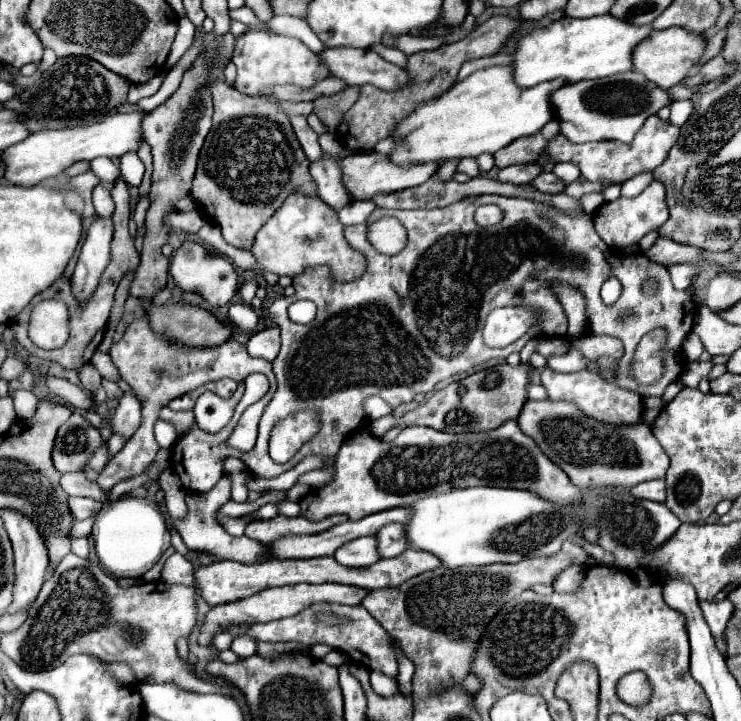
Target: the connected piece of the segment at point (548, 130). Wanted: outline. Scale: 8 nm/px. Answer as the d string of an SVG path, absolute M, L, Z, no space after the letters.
M551 120L543 130L539 130L535 136L525 136L515 142L511 142L507 148L501 148L495 152L495 166L507 168L513 164L531 164L537 162L537 158L543 154L547 144L559 134L559 120Z

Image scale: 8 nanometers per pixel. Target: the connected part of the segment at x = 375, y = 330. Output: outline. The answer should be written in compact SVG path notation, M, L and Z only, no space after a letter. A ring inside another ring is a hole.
M495 194L467 196L439 210L375 208L369 218L375 220L383 216L399 218L409 232L409 242L399 254L379 254L365 238L367 224L347 226L345 240L367 258L365 274L351 282L337 282L331 278L329 266L307 268L293 278L295 294L271 304L269 314L281 328L283 342L279 356L273 360L273 368L277 368L277 390L259 422L257 444L251 452L239 452L227 446L231 422L217 434L209 434L193 424L173 446L173 466L183 468L175 472L185 490L211 490L223 476L223 460L227 456L241 458L247 470L257 478L277 478L301 462L305 454L323 454L333 464L343 440L365 426L365 398L381 396L389 406L397 408L399 404L411 402L419 392L431 392L437 382L453 374L467 372L491 358L505 360L511 352L521 352L533 334L521 336L507 348L489 348L481 338L489 312L499 306L539 310L543 314L543 334L549 338L567 338L567 316L553 292L555 282L569 282L585 296L589 334L607 334L623 340L623 362L609 374L603 374L607 382L641 396L663 396L665 388L679 378L683 370L681 342L695 324L691 294L687 290L675 290L669 270L647 260L645 254L637 252L627 256L611 250L595 232L591 216L573 218L549 204ZM491 202L503 208L505 218L497 226L481 228L473 220L473 214L481 204ZM611 262L613 276L623 282L623 294L617 304L605 306L599 298L599 290L601 284L611 278ZM647 280L655 280L657 284L653 294L643 292ZM297 300L315 302L317 316L311 324L301 326L289 320L287 308ZM653 328L667 328L665 374L657 384L641 386L631 380L629 366L639 340ZM307 408L321 412L321 432L287 464L273 462L267 456L267 436L275 420Z

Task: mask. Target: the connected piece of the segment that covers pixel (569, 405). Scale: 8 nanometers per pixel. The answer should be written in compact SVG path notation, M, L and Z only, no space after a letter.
M529 400L517 422L521 430L539 444L545 456L559 464L559 468L563 468L571 482L579 488L633 488L639 482L663 478L669 468L667 454L655 440L651 426L643 422L603 424L585 416L573 402L565 400Z

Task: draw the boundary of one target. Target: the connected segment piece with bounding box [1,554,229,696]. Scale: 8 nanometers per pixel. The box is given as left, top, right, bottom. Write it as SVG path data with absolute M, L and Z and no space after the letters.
M67 554L55 568L53 578L49 578L43 584L43 590L31 604L23 626L19 626L13 632L1 632L1 650L13 662L17 662L27 670L51 670L63 664L69 656L95 654L105 662L127 662L137 674L139 682L155 684L173 680L175 684L187 688L189 692L217 692L227 696L229 694L227 686L219 686L197 674L193 668L187 666L187 662L179 658L179 652L175 650L177 638L191 634L195 624L197 624L197 592L193 586L189 588L189 586L173 586L167 582L159 584L143 582L129 588L121 588L117 580L113 580L99 566L95 566L93 574L93 562L79 558L75 554Z

